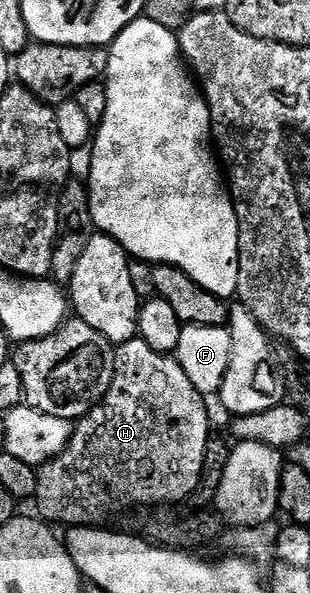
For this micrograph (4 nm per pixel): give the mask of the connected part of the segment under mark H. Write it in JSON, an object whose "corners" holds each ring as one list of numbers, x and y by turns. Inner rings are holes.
{"corners":[[138,338,118,345,115,348,115,377,109,386,109,390,104,394,102,401,96,404,86,416,79,417,71,433,70,442,54,458,47,461,46,464,38,469,37,490,33,497,33,504,39,507,40,513,38,512,38,515,52,525,99,526,104,523,102,520,107,520,110,516,115,516,118,512,125,511,126,508,139,508,138,510,143,510,148,506,175,506,180,503,178,500,183,500,186,496,187,499,194,497,197,486,201,482,207,441,213,435,211,416,207,413,207,404,208,401,195,389,193,382,189,382,185,370,181,370,181,366,174,355,153,350,153,346,149,346]]}

